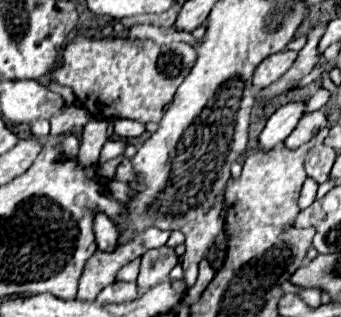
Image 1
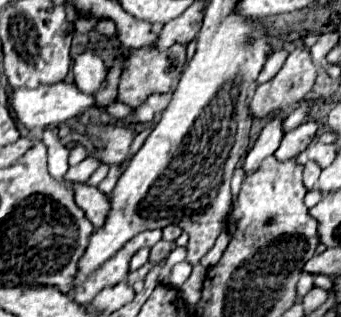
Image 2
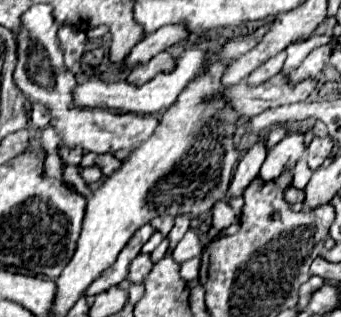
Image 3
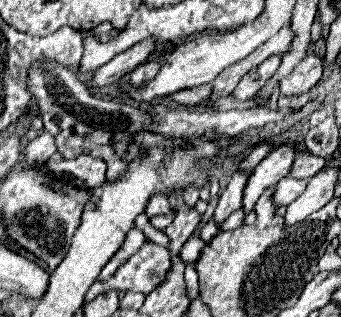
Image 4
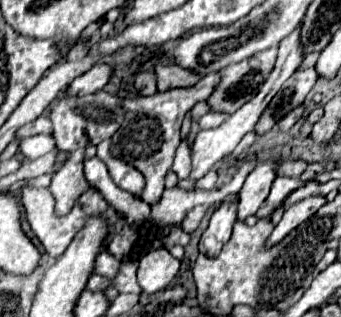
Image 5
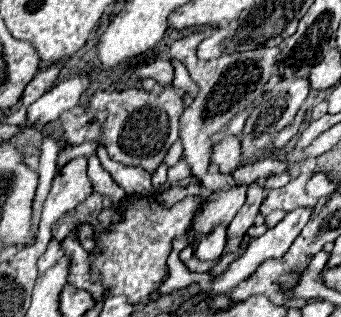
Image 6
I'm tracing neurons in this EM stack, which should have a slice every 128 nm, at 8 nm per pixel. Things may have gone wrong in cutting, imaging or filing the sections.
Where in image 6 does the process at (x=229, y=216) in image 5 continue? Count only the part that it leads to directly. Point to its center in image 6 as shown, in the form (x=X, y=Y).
(x=211, y=249)

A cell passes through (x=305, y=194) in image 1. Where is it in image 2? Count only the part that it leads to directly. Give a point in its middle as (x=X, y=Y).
(x=312, y=171)

